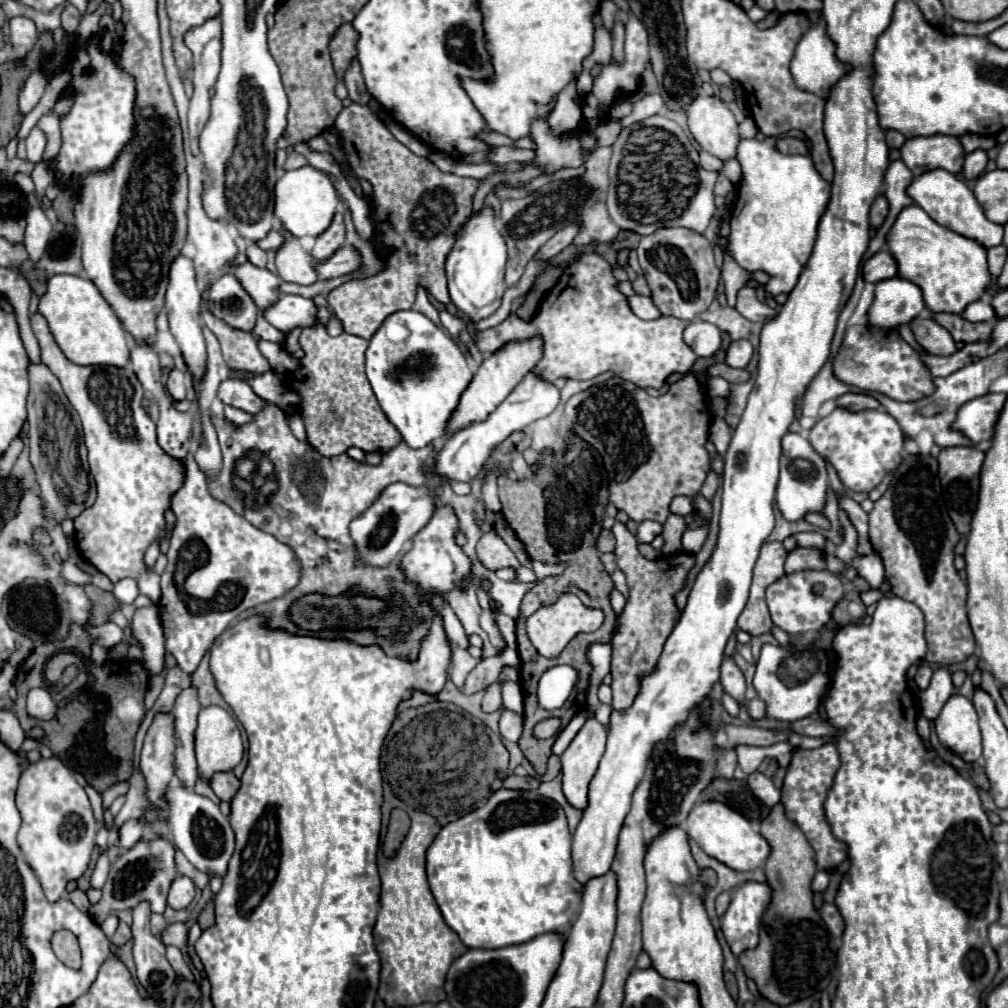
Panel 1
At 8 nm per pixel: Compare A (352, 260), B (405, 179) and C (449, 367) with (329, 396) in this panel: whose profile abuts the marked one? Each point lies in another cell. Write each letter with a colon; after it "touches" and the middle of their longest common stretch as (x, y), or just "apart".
A: apart
B: touches (356, 334)
C: touches (375, 394)

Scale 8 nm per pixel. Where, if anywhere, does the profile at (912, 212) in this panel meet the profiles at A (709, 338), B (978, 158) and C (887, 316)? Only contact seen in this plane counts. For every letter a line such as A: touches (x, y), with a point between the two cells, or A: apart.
A: apart
B: apart
C: touches (917, 287)

